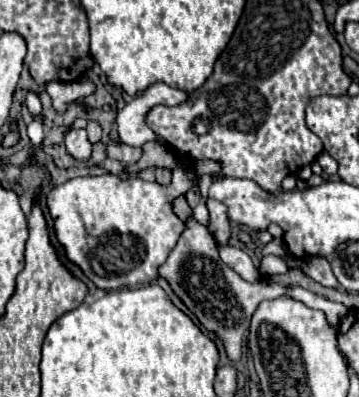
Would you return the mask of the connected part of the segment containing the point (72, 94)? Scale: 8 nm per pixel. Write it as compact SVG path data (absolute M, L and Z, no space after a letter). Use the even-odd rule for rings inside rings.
M47 81L45 91L51 95L53 99L53 107L63 113L67 109L67 105L75 103L77 99L83 99L85 95L95 91L95 85L91 81L87 83L63 83L63 81Z

